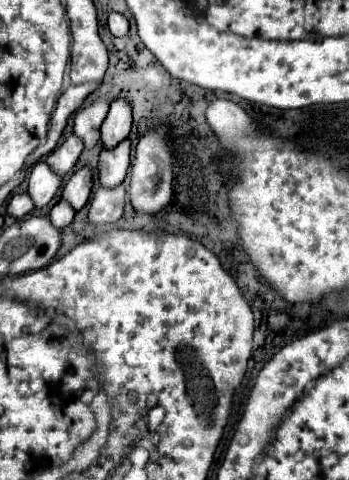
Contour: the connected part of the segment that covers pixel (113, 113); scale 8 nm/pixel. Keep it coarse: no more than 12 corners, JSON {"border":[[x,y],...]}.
{"border":[[112,101],[102,123],[102,145],[114,149],[128,137],[132,107]]}

